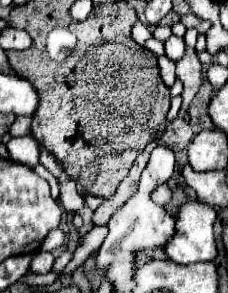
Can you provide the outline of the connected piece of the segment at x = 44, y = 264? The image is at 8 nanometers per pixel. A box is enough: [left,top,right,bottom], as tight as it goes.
[31,251,53,273]

